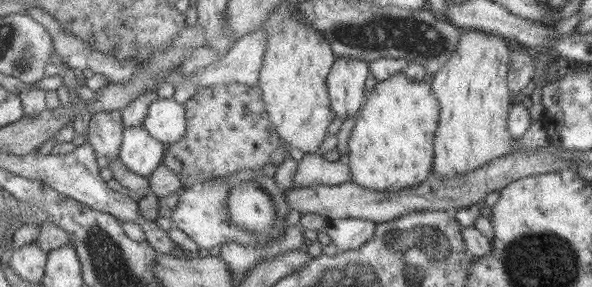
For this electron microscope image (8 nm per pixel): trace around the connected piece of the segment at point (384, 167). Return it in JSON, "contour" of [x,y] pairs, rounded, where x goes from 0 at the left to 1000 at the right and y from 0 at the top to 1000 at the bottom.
{"contour":[[[676,251],[654,279],[637,282],[627,331],[618,338],[590,481],[586,571],[593,589],[593,631],[606,652],[647,672],[674,672],[708,648],[730,603],[733,491],[742,418],[743,355],[731,328],[728,296],[716,279],[701,286]]]}

